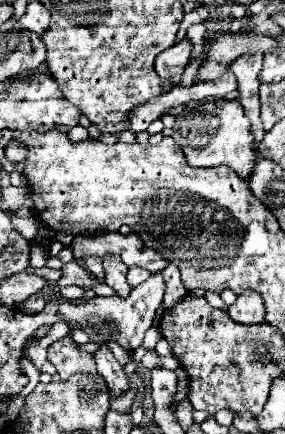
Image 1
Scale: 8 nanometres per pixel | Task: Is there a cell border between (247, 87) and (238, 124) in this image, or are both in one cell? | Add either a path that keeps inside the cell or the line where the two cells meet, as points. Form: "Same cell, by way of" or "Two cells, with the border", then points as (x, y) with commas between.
Two cells, with the border (236, 100), (243, 107), (245, 116), (249, 119), (251, 134), (253, 137), (253, 150), (255, 150)

